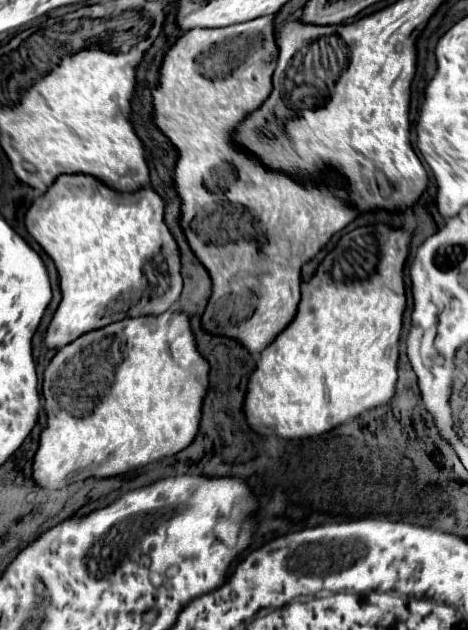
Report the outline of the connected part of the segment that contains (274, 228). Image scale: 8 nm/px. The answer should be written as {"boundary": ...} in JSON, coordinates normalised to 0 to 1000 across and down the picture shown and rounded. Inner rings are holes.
{"boundary":[[[583,25],[498,38],[485,44],[412,44],[412,48],[387,54],[378,60],[378,67],[353,83],[344,108],[340,108],[340,130],[327,140],[327,197],[378,235],[378,260],[374,260],[374,276],[365,283],[365,292],[370,292],[378,311],[387,314],[382,356],[387,356],[387,365],[391,365],[412,403],[425,410],[425,416],[438,422],[438,429],[447,432],[447,438],[455,444],[455,463],[451,463],[442,492],[429,505],[434,521],[447,530],[485,533],[485,537],[515,543],[519,552],[536,562],[553,562],[558,556],[566,556],[566,549],[575,549],[575,543],[583,543],[583,537],[600,527],[600,521],[609,521],[618,514],[618,508],[626,508],[639,473],[643,473],[643,457],[639,457],[643,454],[643,422],[652,416],[660,416],[707,381],[707,375],[716,368],[733,365],[759,346],[759,333],[737,321],[737,314],[729,308],[724,283],[707,279],[707,283],[699,283],[694,292],[677,292],[677,295],[635,292],[630,286],[618,286],[618,279],[558,267],[558,260],[549,260],[549,254],[541,254],[541,248],[528,248],[524,241],[515,241],[498,232],[494,213],[498,213],[506,194],[515,194],[515,187],[524,187],[524,181],[536,181],[541,175],[549,175],[562,165],[562,159],[579,149],[579,117],[588,111],[588,92],[592,92],[592,73],[588,73],[588,57],[583,57]]]}

